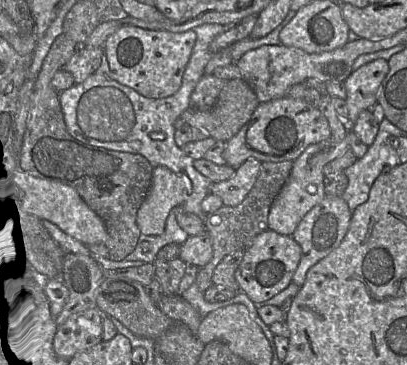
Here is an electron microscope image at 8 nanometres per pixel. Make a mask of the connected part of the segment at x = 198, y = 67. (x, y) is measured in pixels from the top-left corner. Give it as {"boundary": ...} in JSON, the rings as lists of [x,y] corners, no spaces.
{"boundary":[[[203,24],[193,29],[197,39],[192,50],[190,60],[183,74],[182,84],[179,90],[171,96],[161,99],[147,98],[136,92],[134,89],[122,85],[110,77],[110,68],[107,57],[102,55],[99,68],[90,75],[84,82],[74,84],[71,88],[62,91],[59,94],[59,100],[64,115],[66,129],[68,133],[76,140],[105,148],[109,150],[140,154],[145,157],[151,166],[165,166],[180,177],[180,174],[186,174],[192,183],[192,193],[186,196],[182,206],[185,211],[196,214],[204,218],[205,215],[201,203],[203,199],[211,193],[212,182],[209,178],[202,175],[194,168],[194,160],[188,157],[175,143],[174,134],[177,128],[177,121],[182,113],[191,108],[191,94],[199,80],[204,75],[205,66],[215,53],[211,53],[211,43],[214,38],[223,31],[223,25]]]}

